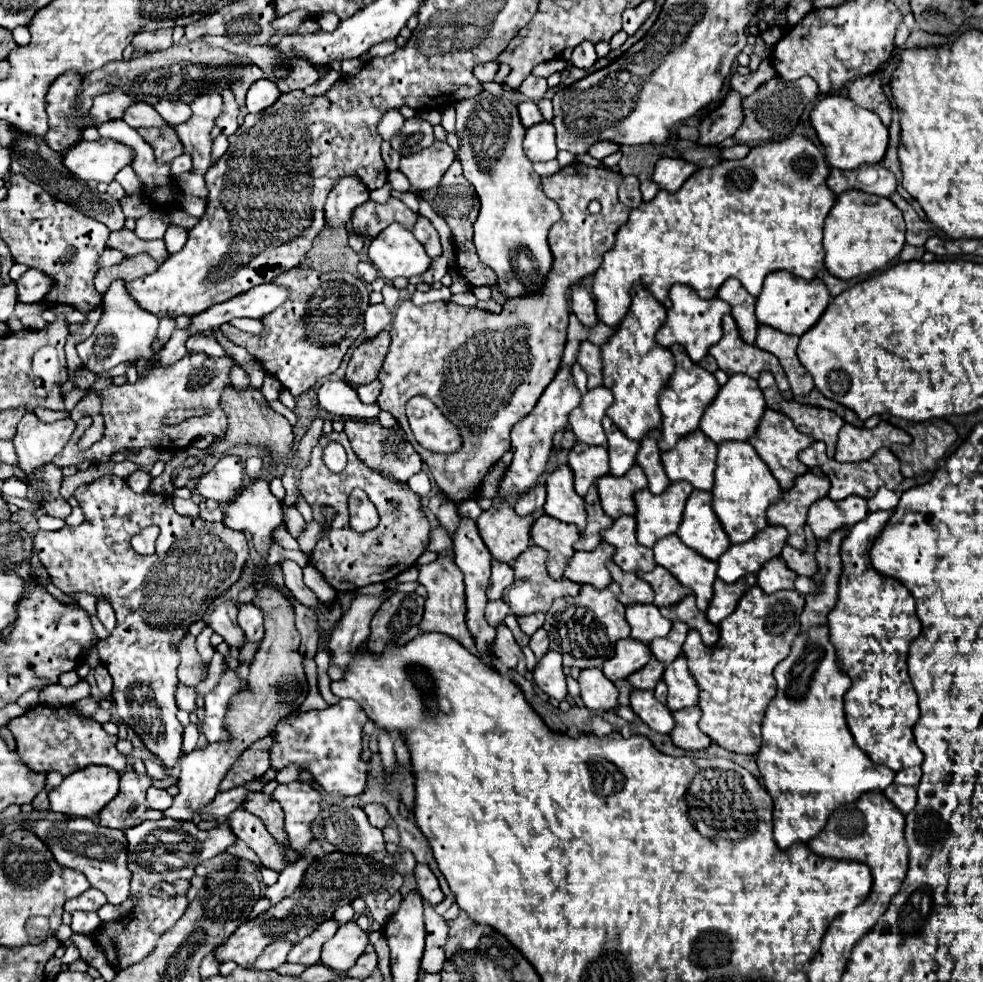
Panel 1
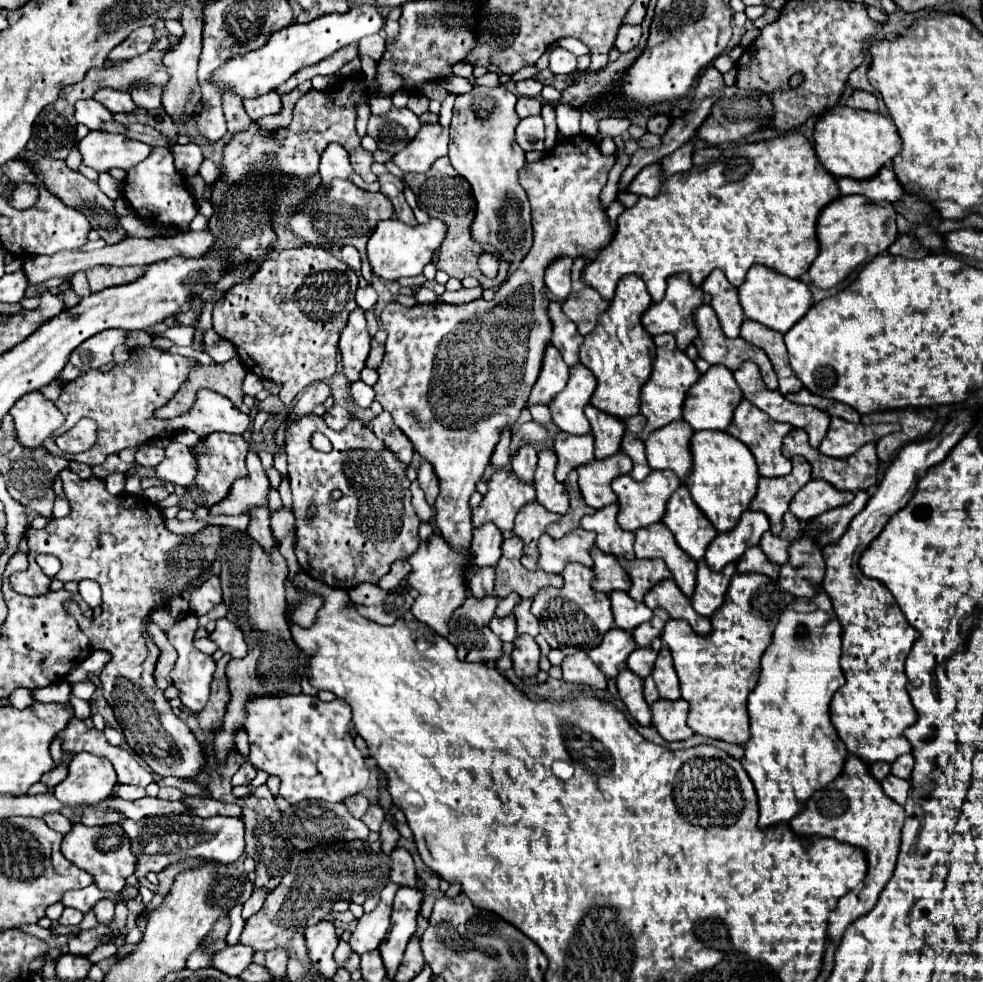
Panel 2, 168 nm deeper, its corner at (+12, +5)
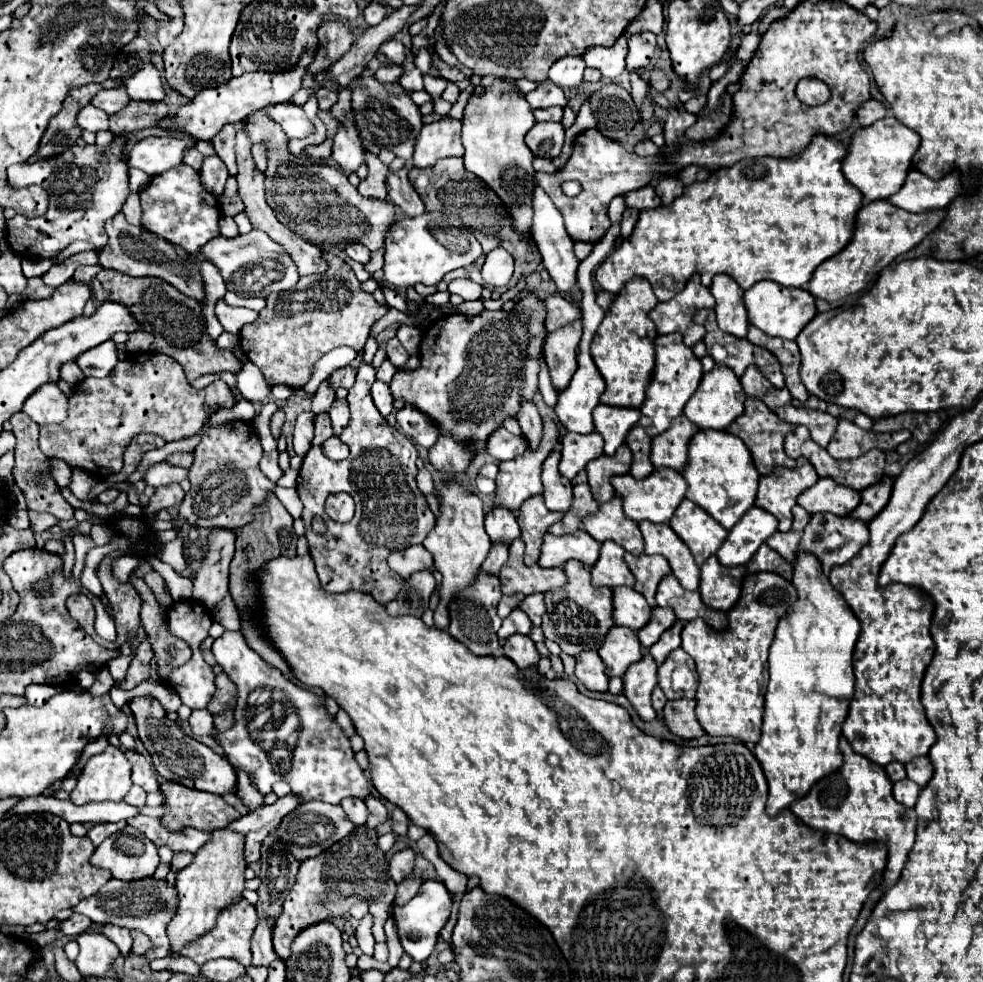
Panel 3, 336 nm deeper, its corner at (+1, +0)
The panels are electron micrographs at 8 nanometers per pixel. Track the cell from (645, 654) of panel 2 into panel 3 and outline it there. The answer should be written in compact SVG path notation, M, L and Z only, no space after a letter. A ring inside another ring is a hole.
M677 621L677 623L675 623L673 627L669 627L669 629L661 635L661 639L649 649L657 663L661 663L673 649L677 649L677 647L681 645L681 629L683 629L683 625L685 625L683 621Z

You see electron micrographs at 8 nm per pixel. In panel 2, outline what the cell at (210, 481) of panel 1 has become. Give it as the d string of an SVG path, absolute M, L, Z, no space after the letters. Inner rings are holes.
M170 442L166 448L166 458L156 466L156 476L162 482L172 482L178 486L190 486L198 472L198 464L188 446L180 442Z

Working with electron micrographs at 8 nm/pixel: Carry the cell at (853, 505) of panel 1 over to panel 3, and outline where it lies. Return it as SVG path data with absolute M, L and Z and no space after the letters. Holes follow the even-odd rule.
M821 477L813 487L799 495L797 503L811 515L821 511L829 511L835 515L851 515L851 511L857 509L857 505L861 503L861 493L849 487L841 487L829 477Z

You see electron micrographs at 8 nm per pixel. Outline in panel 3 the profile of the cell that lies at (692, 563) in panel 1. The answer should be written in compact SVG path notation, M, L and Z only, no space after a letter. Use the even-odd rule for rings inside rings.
M641 521L639 529L645 539L645 553L647 555L661 553L669 561L671 573L679 579L679 583L689 591L697 591L699 567L693 561L693 555L687 549L687 545L677 537L677 533L667 523L649 521Z

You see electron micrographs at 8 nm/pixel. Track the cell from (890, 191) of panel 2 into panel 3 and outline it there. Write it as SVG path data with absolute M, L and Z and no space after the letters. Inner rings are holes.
M913 169L905 179L903 189L889 197L889 203L911 213L923 213L929 209L947 207L961 193L961 187L961 175L957 175L957 171L935 181Z

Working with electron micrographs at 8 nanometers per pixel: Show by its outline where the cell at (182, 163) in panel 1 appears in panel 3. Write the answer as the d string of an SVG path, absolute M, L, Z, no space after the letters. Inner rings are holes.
M205 157L203 167L201 167L201 183L209 193L219 197L225 189L227 177L229 177L227 167L225 163L221 163L219 157Z

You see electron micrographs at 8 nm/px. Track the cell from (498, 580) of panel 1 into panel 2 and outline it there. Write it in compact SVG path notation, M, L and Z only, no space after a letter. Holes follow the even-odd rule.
M484 524L480 528L474 530L474 540L472 540L472 548L474 548L474 564L478 568L482 566L498 566L500 560L500 546L502 546L502 534L498 532L498 528L494 524Z

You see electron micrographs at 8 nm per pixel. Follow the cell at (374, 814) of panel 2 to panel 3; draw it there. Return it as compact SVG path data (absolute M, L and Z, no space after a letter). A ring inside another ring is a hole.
M367 795L365 797L365 805L367 805L367 811L369 811L369 817L367 817L367 827L377 827L379 823L387 821L389 817L389 811L385 807L385 803L373 795Z

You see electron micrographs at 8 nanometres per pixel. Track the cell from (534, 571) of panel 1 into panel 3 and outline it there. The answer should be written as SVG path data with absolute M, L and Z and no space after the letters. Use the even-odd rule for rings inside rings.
M515 539L515 543L509 545L509 559L505 561L499 573L501 591L505 595L545 593L565 583L565 573L559 567L543 569L537 563L533 567L527 567L523 563L523 549L525 545L521 539Z

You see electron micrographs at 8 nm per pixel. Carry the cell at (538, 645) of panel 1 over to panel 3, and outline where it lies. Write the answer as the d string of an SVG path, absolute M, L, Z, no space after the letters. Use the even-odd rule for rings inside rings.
M537 593L537 595L527 595L519 607L529 615L533 627L539 627L541 625L541 615L545 613L545 603L543 603L543 595Z

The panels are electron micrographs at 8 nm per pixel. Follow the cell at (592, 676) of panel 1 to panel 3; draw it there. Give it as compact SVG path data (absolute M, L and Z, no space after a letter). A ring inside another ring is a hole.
M581 651L575 657L575 675L589 691L607 691L609 677L605 675L605 667L597 651Z

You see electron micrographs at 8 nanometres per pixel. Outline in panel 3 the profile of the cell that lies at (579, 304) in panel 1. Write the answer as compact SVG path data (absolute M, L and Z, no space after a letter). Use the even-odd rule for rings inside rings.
M535 187L535 191L533 191L533 227L531 227L531 233L533 233L533 239L539 247L539 253L543 257L543 265L549 271L551 279L555 281L559 293L563 293L563 295L571 293L575 279L577 279L575 273L579 267L579 261L573 255L573 239L569 239L561 213L557 211L553 201L549 199L549 195L541 187Z

